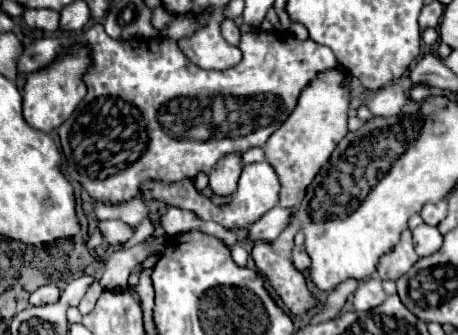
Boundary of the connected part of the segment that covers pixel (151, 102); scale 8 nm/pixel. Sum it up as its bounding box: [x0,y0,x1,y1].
[18,23,338,203]

